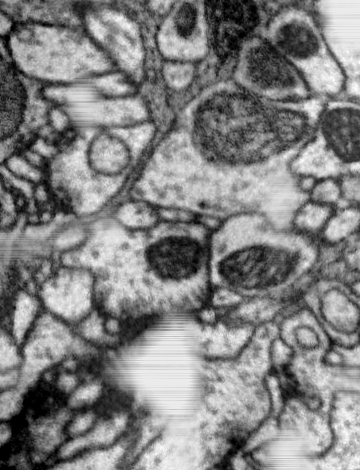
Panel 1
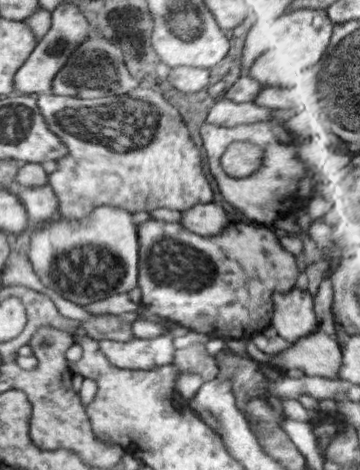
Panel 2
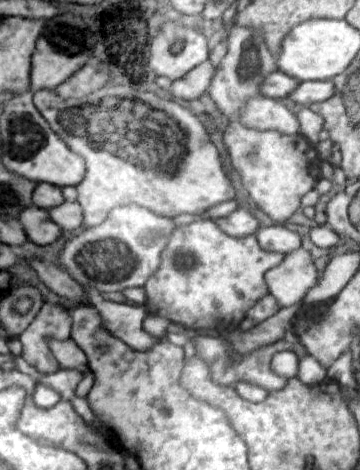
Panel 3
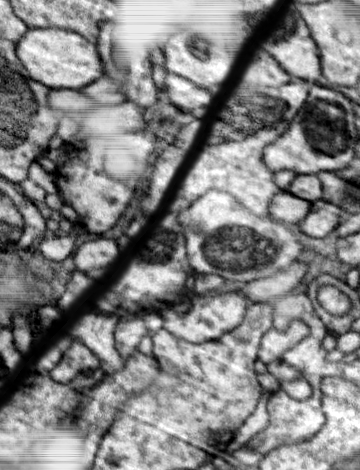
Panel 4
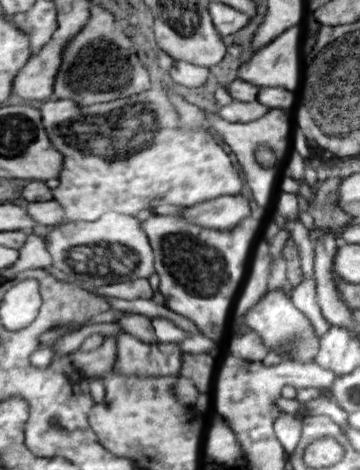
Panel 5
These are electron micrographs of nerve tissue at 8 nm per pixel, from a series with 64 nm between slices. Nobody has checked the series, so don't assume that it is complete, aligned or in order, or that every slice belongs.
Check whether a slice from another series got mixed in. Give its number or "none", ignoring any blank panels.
none

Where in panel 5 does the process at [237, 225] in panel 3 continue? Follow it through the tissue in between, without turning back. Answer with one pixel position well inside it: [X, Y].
[224, 212]

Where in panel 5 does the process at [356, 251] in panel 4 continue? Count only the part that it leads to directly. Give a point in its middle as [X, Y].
[14, 239]

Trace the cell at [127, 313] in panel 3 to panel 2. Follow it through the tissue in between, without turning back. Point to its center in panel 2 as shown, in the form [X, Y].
[144, 353]

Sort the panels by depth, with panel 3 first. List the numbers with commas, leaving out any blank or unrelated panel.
3, 4, 1, 2, 5

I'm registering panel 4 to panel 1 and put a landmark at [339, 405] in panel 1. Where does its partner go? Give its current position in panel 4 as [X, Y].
[328, 391]

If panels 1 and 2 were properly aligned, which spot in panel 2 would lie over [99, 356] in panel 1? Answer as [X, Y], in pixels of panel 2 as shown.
[270, 364]

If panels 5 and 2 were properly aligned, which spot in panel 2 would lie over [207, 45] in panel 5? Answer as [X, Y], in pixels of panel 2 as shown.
[211, 44]

